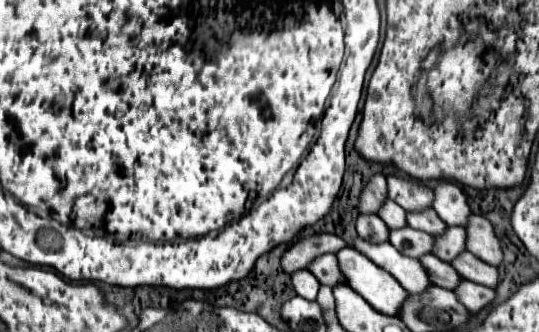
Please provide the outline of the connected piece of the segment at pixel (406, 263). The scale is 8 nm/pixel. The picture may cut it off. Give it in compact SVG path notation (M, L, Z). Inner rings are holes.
M356 237L352 247L366 255L372 263L380 265L384 271L388 271L408 293L422 293L430 285L426 269L420 265L420 261L402 255L388 241L370 243L362 237Z

